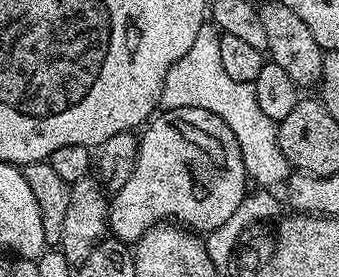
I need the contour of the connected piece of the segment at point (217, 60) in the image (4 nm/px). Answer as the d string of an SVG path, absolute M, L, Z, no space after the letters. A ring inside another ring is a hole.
M205 21L202 29L198 29L198 37L185 55L178 57L174 65L170 65L170 73L166 73L166 81L162 85L160 107L165 111L174 109L206 109L206 113L214 113L230 125L230 133L238 137L238 145L242 149L244 171L249 180L260 189L276 189L276 186L287 184L290 168L286 157L280 154L277 120L266 117L258 105L258 97L254 97L251 83L233 81L226 74L222 65L220 51L221 32L211 22Z

